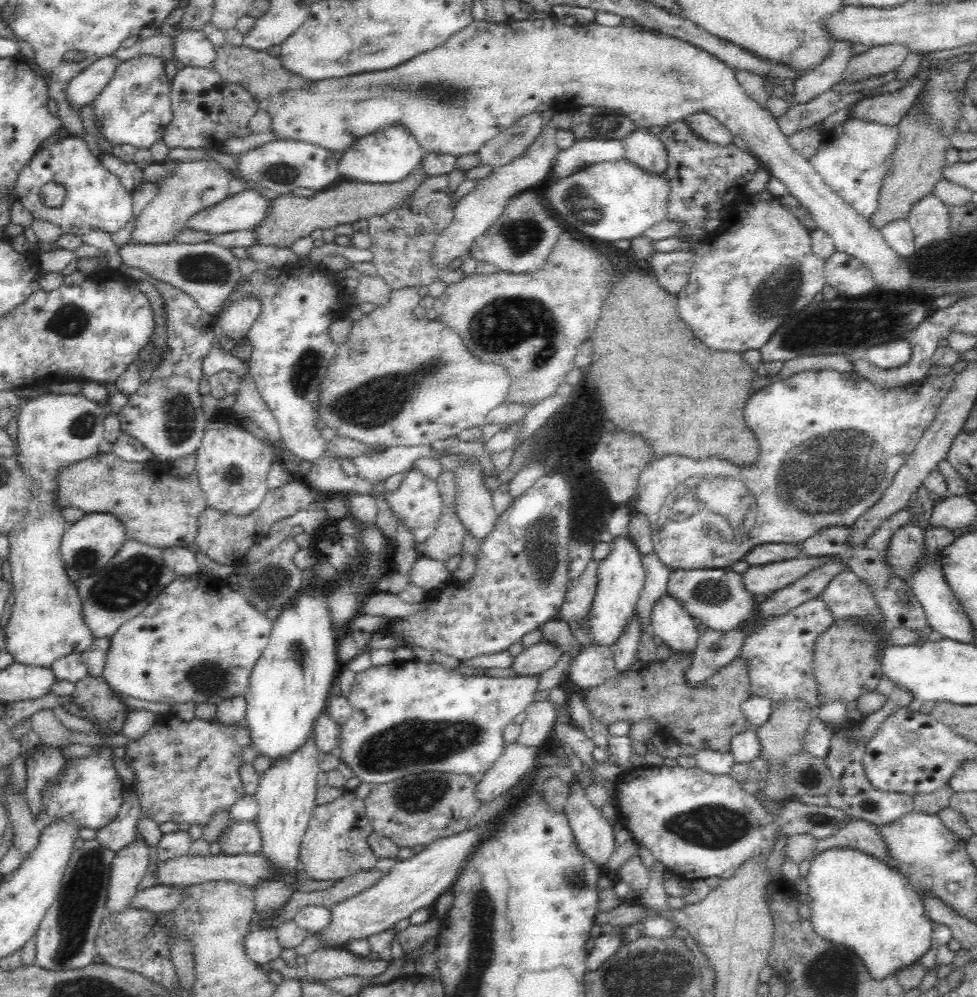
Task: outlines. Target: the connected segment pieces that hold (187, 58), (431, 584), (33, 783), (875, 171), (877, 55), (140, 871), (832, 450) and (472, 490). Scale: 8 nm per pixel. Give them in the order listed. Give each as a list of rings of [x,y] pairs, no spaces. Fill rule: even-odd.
[[[171,30],[174,33],[174,55],[179,66],[214,69],[216,49],[200,30]]]
[[[421,554],[414,568],[410,582],[428,593],[434,590],[440,590],[448,586],[448,582],[453,582],[452,572],[448,571],[443,561],[432,560],[425,554]]]
[[[40,745],[37,751],[25,762],[27,779],[25,795],[28,807],[33,814],[40,810],[42,790],[54,778],[67,759],[58,747]]]
[[[846,119],[835,128],[823,131],[822,144],[809,161],[838,197],[870,221],[879,210],[882,182],[890,172],[897,142],[897,126]]]
[[[898,43],[870,47],[867,52],[858,53],[850,59],[842,80],[854,82],[870,76],[888,74],[891,70],[897,69],[910,52],[906,45]]]
[[[136,836],[132,844],[116,852],[111,866],[111,876],[105,912],[120,914],[132,909],[132,898],[138,894],[138,884],[147,872],[148,851],[142,839]]]
[[[810,370],[794,373],[786,380],[776,380],[772,386],[766,388],[768,394],[758,394],[758,392],[752,394],[750,402],[746,404],[744,410],[746,422],[758,434],[760,448],[762,448],[762,456],[760,456],[756,466],[750,466],[750,468],[742,466],[740,468],[740,466],[732,466],[731,462],[725,460],[720,462],[716,458],[710,458],[706,462],[692,462],[690,458],[682,458],[682,456],[666,456],[662,460],[652,460],[644,466],[644,470],[640,474],[639,499],[634,511],[640,511],[646,515],[646,518],[650,519],[654,550],[658,553],[658,558],[671,570],[694,570],[695,568],[714,570],[714,568],[730,567],[737,560],[742,560],[750,547],[764,543],[800,545],[803,540],[816,534],[821,528],[835,524],[853,525],[855,520],[882,496],[886,487],[892,482],[892,478],[896,476],[898,469],[916,450],[916,446],[922,440],[924,432],[936,420],[936,414],[938,414],[942,402],[946,400],[946,396],[952,390],[957,376],[958,373],[953,370],[945,375],[930,375],[928,373],[916,382],[911,382],[906,386],[897,386],[892,390],[875,387],[869,380],[862,378],[854,371],[840,373],[833,370]]]
[[[463,456],[473,461],[477,469],[467,468],[454,471],[456,478],[456,515],[463,524],[463,529],[478,544],[488,538],[488,534],[494,530],[496,513],[492,507],[490,493],[483,484],[483,476],[480,474],[480,465],[475,459]]]

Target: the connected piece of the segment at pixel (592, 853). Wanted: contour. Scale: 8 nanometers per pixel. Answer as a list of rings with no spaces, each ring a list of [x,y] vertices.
[[[581,784],[569,791],[563,812],[574,844],[581,854],[596,866],[608,862],[616,848],[614,831],[602,817],[602,811],[598,811],[586,800],[585,789]]]

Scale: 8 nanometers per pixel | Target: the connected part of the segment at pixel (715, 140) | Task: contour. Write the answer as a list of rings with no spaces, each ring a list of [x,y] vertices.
[[[694,113],[685,118],[689,131],[704,142],[716,146],[730,146],[733,134],[708,113]]]

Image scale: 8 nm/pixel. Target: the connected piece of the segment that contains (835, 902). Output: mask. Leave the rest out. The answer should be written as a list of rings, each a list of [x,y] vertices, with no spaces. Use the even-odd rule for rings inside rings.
[[[834,847],[821,850],[813,856],[807,874],[811,908],[809,920],[822,938],[843,944],[864,962],[870,975],[876,979],[897,972],[904,965],[920,962],[922,954],[933,943],[932,922],[926,914],[918,892],[908,881],[885,862],[874,855],[850,847]]]

